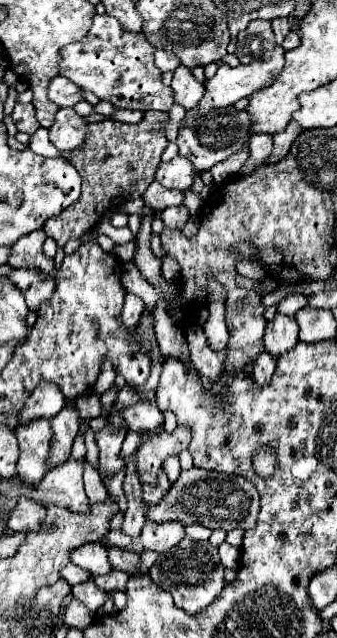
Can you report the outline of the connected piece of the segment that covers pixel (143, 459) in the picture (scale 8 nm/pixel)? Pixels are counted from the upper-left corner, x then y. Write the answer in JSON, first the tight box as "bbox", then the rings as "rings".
{"bbox":[136,425,192,483],"rings":[[[178,425],[172,433],[158,433],[150,437],[136,453],[136,463],[138,463],[138,473],[142,483],[156,483],[158,471],[162,463],[168,457],[176,457],[180,451],[188,449],[192,435],[184,425]]]}

